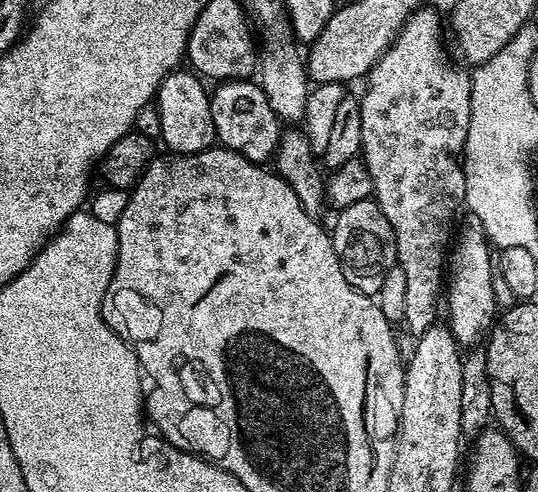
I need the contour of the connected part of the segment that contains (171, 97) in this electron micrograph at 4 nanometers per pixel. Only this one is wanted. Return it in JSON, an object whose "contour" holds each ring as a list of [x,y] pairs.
{"contour":[[[177,69],[171,71],[157,89],[154,106],[158,109],[158,117],[162,117],[160,139],[169,152],[193,155],[217,142],[214,117],[210,117],[210,95],[203,85],[201,76],[188,69]]]}

